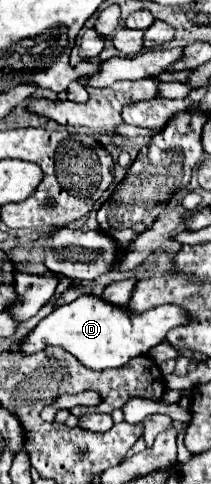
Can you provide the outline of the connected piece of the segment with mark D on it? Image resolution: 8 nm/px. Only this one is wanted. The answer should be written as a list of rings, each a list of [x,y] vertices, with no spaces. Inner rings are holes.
[[[84,294],[42,318],[38,326],[20,342],[20,348],[26,354],[34,354],[44,346],[62,346],[84,366],[92,370],[106,370],[124,366],[132,358],[148,354],[148,350],[160,344],[172,328],[188,322],[190,312],[176,304],[162,304],[146,312],[128,312],[124,306],[116,306],[94,294]]]

